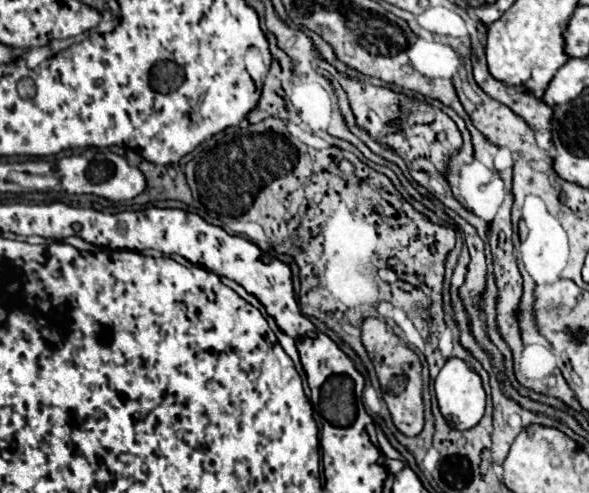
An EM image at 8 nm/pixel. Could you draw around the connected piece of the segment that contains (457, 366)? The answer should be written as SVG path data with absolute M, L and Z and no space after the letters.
M451 358L445 362L441 368L439 376L435 378L435 394L437 394L437 404L443 414L443 418L449 422L451 428L457 430L469 430L479 424L485 412L485 392L481 386L481 378L473 372L469 364L465 364L459 358Z

